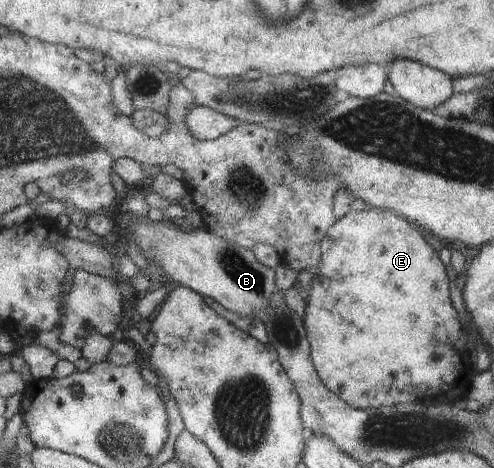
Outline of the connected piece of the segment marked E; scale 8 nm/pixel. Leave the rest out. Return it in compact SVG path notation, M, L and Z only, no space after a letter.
M369 206L361 211L352 210L347 216L338 219L330 228L326 238L322 240L321 270L322 281L315 278L312 281L304 323L308 330L315 368L328 389L331 389L337 396L356 409L381 408L383 405L393 406L411 402L433 405L447 404L465 398L469 382L475 373L473 356L465 345L466 341L463 338L464 333L459 324L457 313L449 301L449 283L445 276L444 264L441 263L437 251L425 243L414 225L388 210L379 210Z

